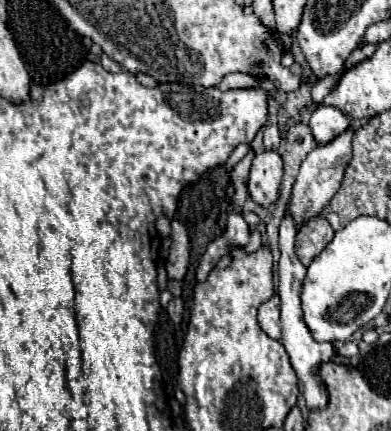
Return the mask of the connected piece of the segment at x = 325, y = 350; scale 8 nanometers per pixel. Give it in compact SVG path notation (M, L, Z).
M284 213L284 219L280 223L280 261L278 261L278 295L280 295L280 321L282 321L282 339L280 343L284 345L286 353L290 355L290 363L298 375L298 379L304 385L304 397L306 397L306 405L312 407L324 407L326 405L326 389L322 385L322 381L314 375L314 367L318 363L330 361L334 355L334 347L332 343L316 343L308 331L308 327L302 321L302 309L300 309L300 289L302 289L302 281L306 277L306 267L300 263L298 255L294 253L294 241L296 241L296 221L294 217L290 217L290 213Z

